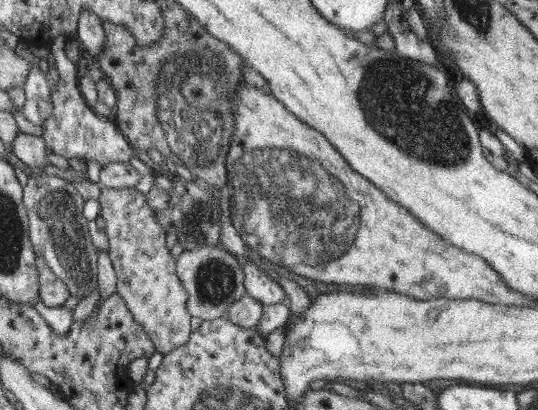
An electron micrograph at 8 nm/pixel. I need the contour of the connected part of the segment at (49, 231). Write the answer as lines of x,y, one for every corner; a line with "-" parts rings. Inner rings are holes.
41,173
29,178
24,186
24,206
33,251
46,257
55,275
72,289
72,296
82,300
98,291
98,257
92,245
88,220
82,215
85,200
78,190
62,178

